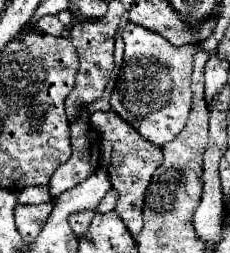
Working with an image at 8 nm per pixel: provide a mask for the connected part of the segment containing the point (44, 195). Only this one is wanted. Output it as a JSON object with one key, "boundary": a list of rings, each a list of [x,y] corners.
{"boundary":[[[48,184],[44,186],[30,186],[18,192],[18,202],[20,204],[42,204],[42,202],[52,202]]]}

